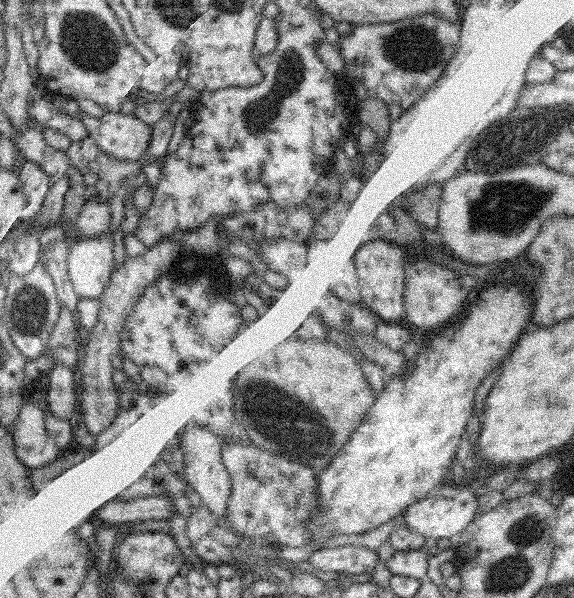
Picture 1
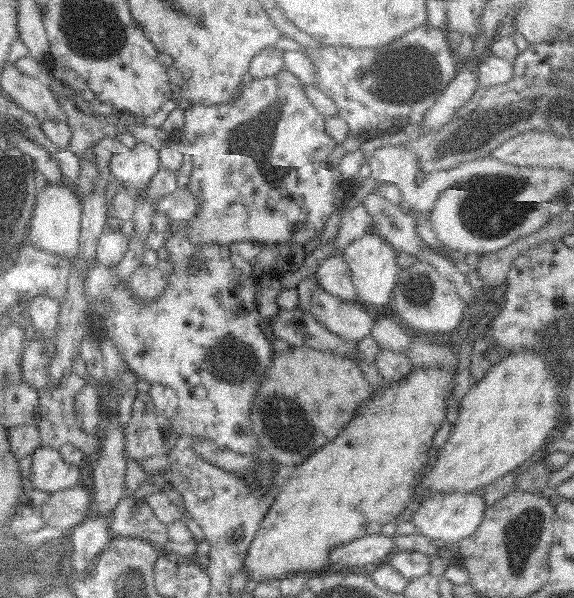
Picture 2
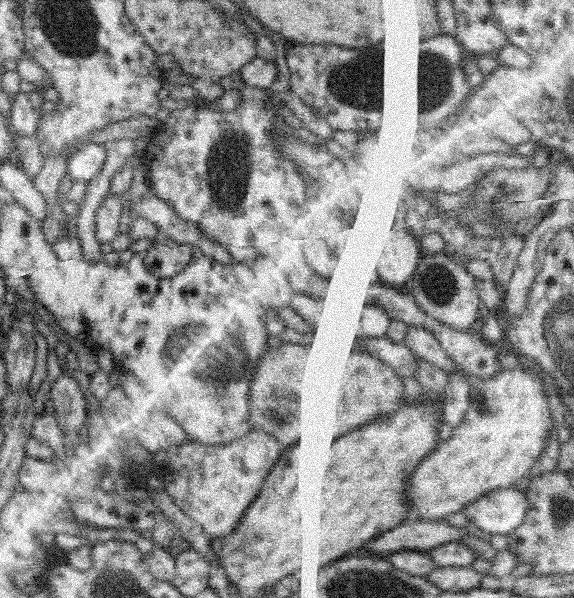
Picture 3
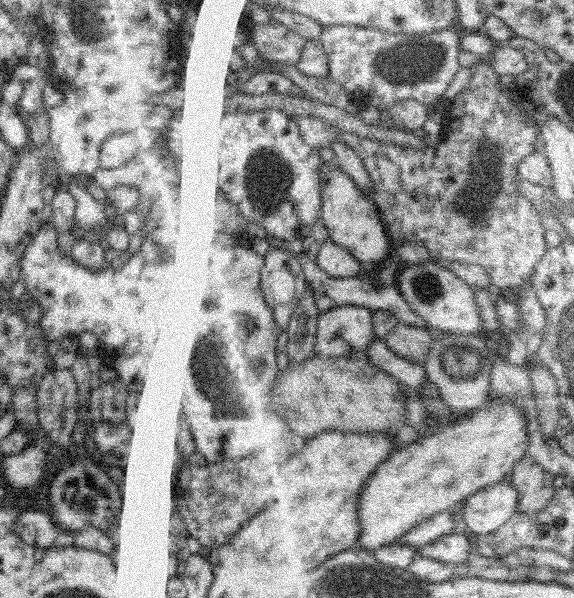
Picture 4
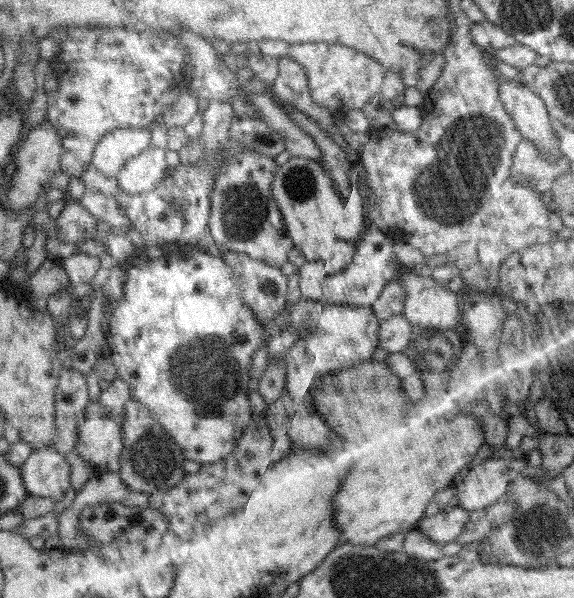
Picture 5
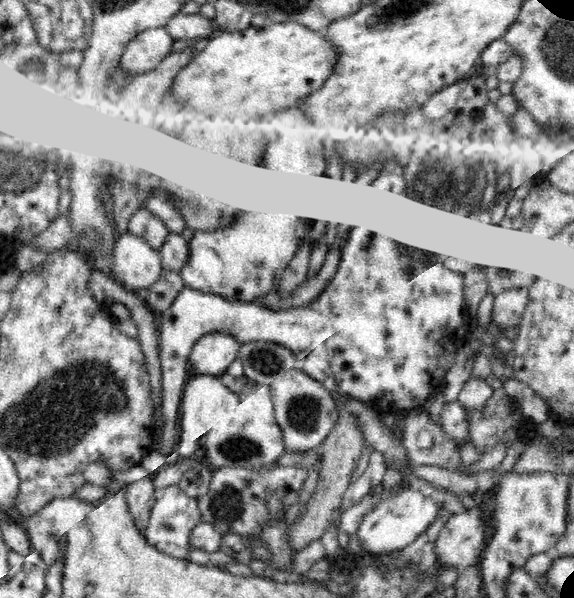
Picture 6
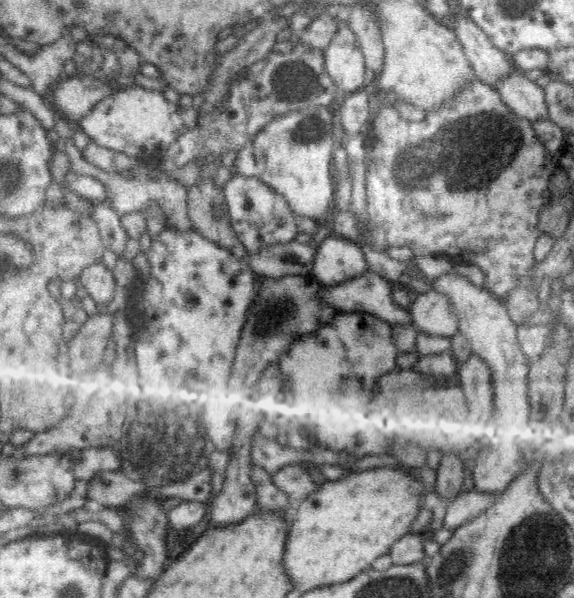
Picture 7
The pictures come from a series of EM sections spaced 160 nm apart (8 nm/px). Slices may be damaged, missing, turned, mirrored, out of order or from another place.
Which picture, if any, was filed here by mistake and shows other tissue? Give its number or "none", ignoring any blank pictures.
none

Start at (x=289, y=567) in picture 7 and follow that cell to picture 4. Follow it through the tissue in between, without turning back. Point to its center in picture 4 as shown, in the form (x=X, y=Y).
(x=427, y=478)

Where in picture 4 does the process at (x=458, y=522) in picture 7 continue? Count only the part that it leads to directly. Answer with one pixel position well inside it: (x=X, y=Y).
(x=453, y=549)

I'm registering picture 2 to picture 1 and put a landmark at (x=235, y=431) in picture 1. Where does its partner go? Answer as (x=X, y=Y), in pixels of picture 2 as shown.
(x=229, y=435)

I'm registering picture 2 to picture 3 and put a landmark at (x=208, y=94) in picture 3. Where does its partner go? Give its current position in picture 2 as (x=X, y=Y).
(x=225, y=87)

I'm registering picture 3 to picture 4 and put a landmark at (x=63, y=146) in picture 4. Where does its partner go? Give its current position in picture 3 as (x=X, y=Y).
(x=40, y=146)

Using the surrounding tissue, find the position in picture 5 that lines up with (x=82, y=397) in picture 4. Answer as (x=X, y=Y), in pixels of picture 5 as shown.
(x=88, y=408)

